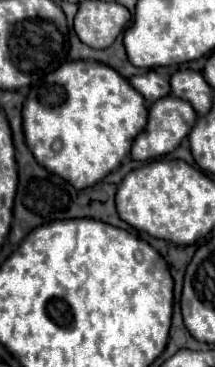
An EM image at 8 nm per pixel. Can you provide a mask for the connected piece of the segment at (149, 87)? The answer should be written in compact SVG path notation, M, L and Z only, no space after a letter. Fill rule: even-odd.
M146 71L142 75L134 75L130 79L132 87L148 101L154 103L156 99L162 99L166 95L170 95L170 83L168 79L164 79L162 75L158 75L156 71Z

